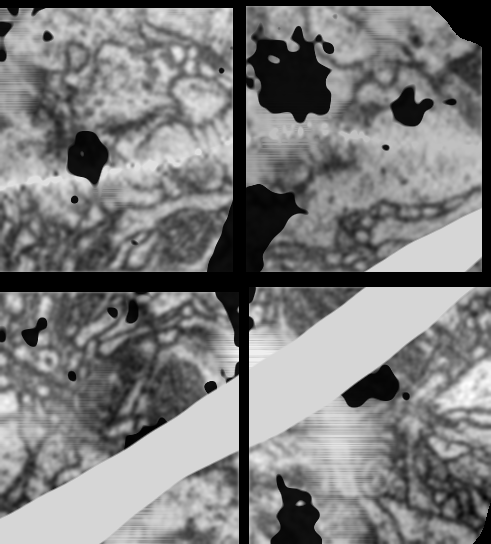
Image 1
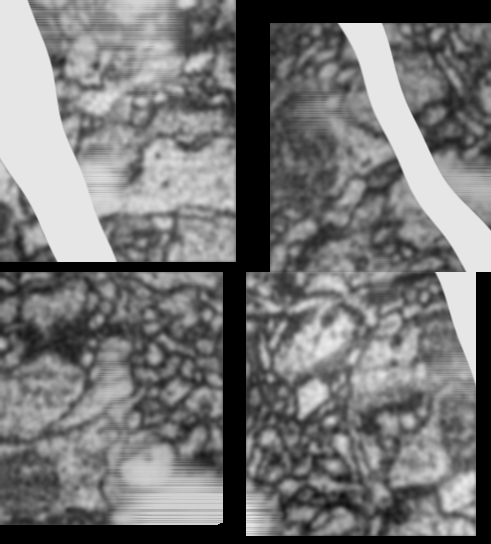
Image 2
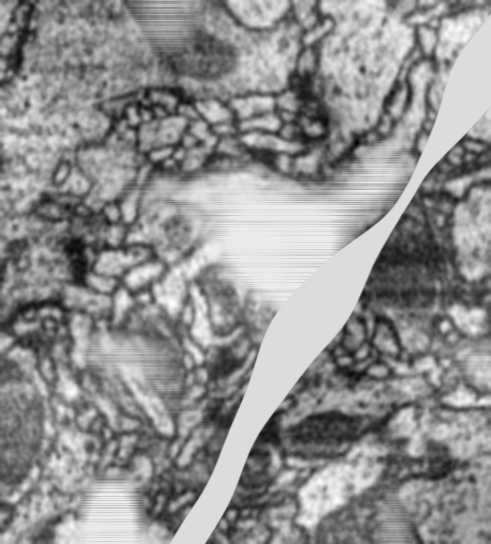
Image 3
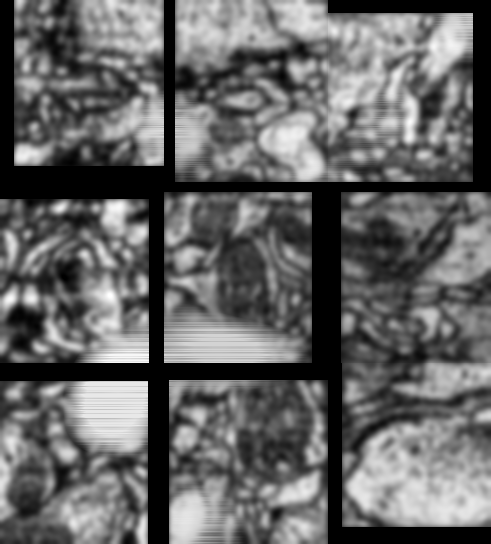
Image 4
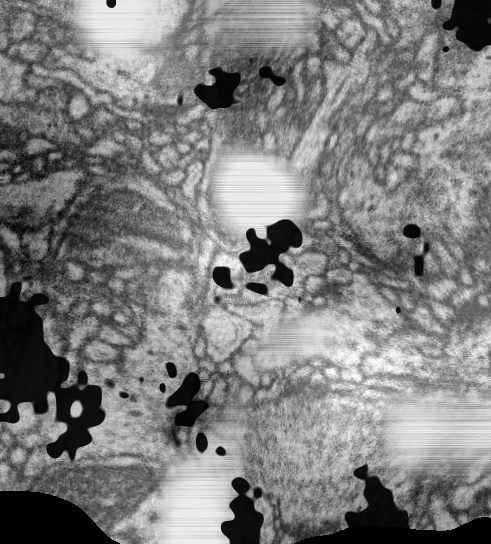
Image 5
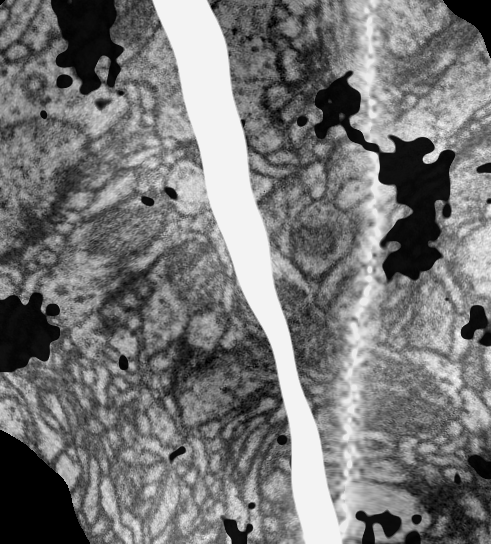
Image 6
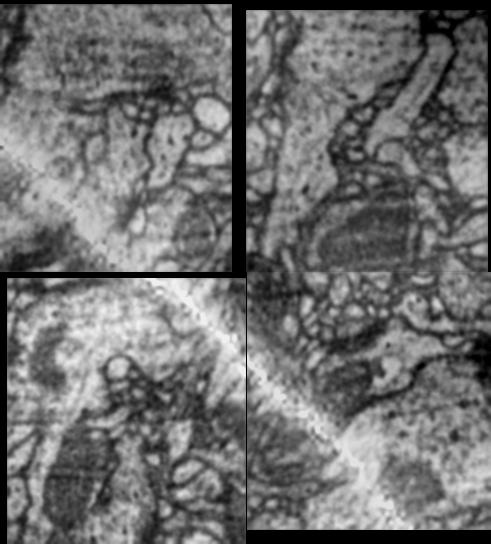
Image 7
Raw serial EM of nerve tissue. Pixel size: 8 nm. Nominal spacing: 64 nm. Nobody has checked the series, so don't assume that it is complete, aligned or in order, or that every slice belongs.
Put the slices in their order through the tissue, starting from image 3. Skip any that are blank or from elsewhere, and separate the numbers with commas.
3, 1, 7, 5, 4, 6, 2

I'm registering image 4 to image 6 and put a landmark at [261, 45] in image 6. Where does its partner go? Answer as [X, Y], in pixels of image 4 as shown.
[381, 67]

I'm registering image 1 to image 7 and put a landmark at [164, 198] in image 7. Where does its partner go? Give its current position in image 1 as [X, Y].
[176, 139]

